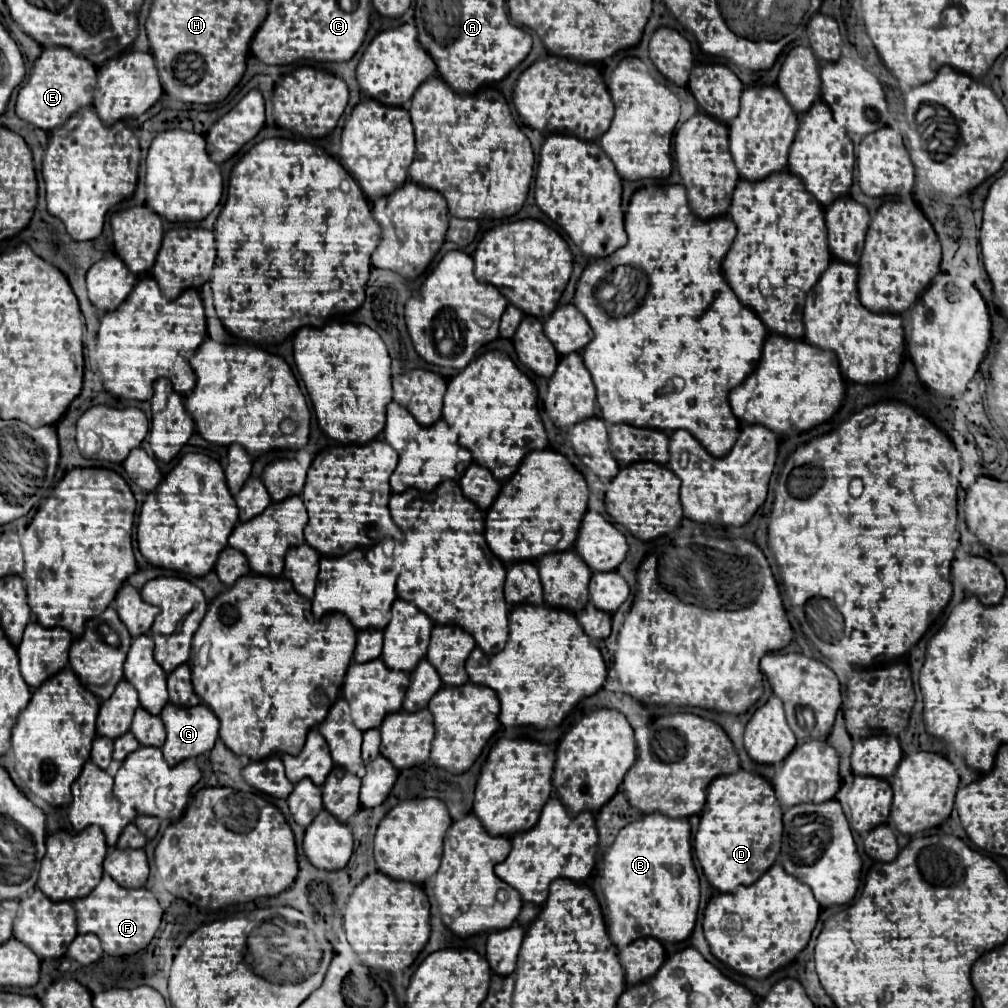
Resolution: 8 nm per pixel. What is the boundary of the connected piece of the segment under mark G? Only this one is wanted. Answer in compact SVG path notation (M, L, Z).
M166 704L164 710L160 712L160 718L166 724L166 734L168 734L166 742L162 746L162 754L164 754L164 760L172 766L176 766L178 762L182 762L186 758L194 758L194 756L200 756L200 754L212 750L218 740L220 722L218 722L216 714L204 704L198 704L194 708Z

